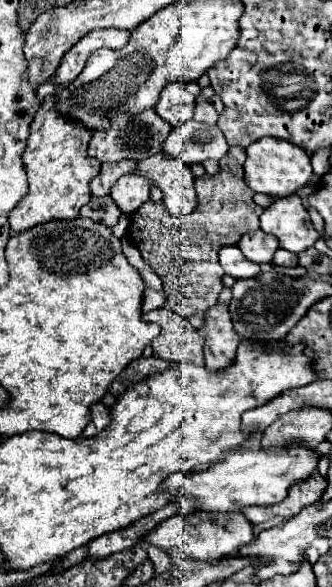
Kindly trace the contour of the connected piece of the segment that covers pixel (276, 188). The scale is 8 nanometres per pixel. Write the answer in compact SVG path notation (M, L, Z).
M262 137L260 141L254 141L246 149L244 179L248 187L254 189L256 193L288 197L294 195L298 189L302 189L310 181L310 177L312 177L312 165L308 153L290 141L282 141L276 137Z

